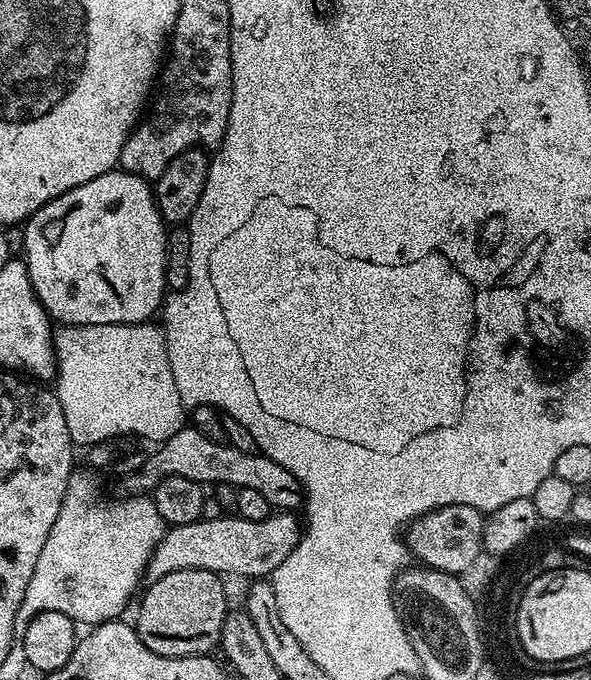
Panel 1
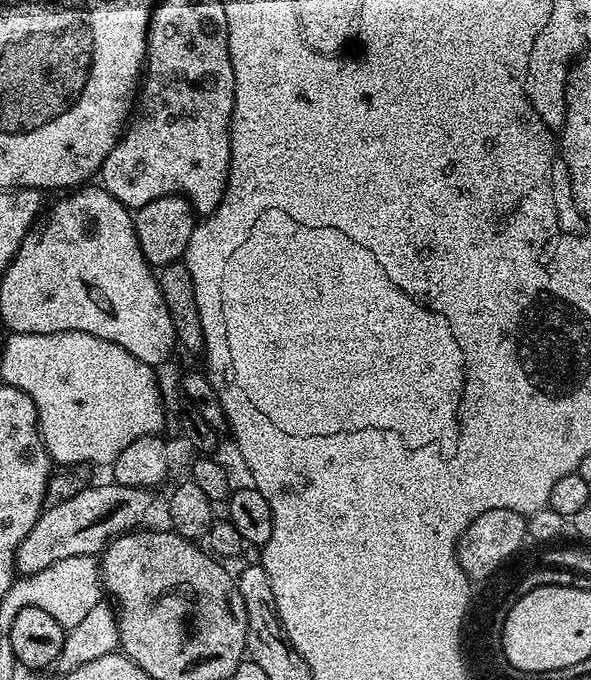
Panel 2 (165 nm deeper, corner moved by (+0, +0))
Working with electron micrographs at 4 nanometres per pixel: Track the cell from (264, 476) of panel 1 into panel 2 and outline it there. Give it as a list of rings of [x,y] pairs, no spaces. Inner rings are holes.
[[[93,483],[74,494],[74,498],[66,498],[66,502],[45,507],[38,522],[34,522],[30,534],[22,538],[16,551],[16,571],[21,577],[33,576],[35,572],[46,570],[46,566],[62,562],[62,558],[99,557],[110,540],[133,531],[139,525],[136,523],[147,514],[153,493],[146,488],[107,483]]]

